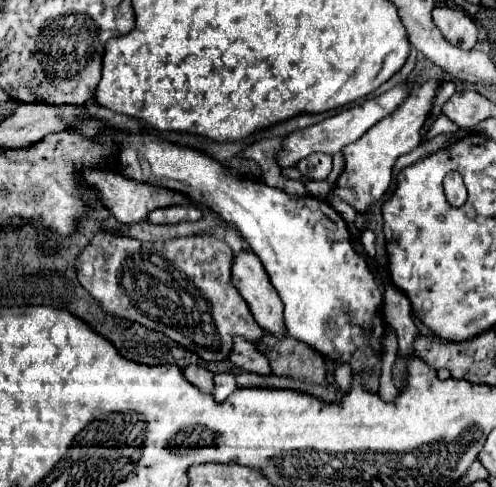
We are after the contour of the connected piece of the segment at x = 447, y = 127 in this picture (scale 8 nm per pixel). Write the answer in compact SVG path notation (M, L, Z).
M441 114L437 121L432 125L427 136L422 136L421 143L426 142L439 134L454 135L458 130L459 127L455 123L451 122L444 114Z

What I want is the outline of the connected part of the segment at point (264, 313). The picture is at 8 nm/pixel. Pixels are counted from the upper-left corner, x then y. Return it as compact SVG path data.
M241 252L235 256L233 282L239 294L249 302L255 322L275 338L283 338L287 334L283 322L283 302L253 252Z

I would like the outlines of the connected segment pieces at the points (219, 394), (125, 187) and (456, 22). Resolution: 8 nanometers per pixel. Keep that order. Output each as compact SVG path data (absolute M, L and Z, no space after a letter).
M215 374L215 390L211 392L211 396L215 398L215 402L223 402L231 392L235 392L237 384L235 384L235 376L233 374Z
M83 170L81 172L83 184L97 190L99 192L99 202L121 222L121 224L137 224L147 220L149 212L157 210L157 208L165 208L171 204L191 204L191 200L175 190L167 190L167 188L157 188L151 184L143 184L143 182L135 182L131 178L123 178L121 174L115 174L111 170Z
M437 6L433 10L433 22L441 30L443 38L461 50L471 50L477 42L477 26L473 20L459 10Z

